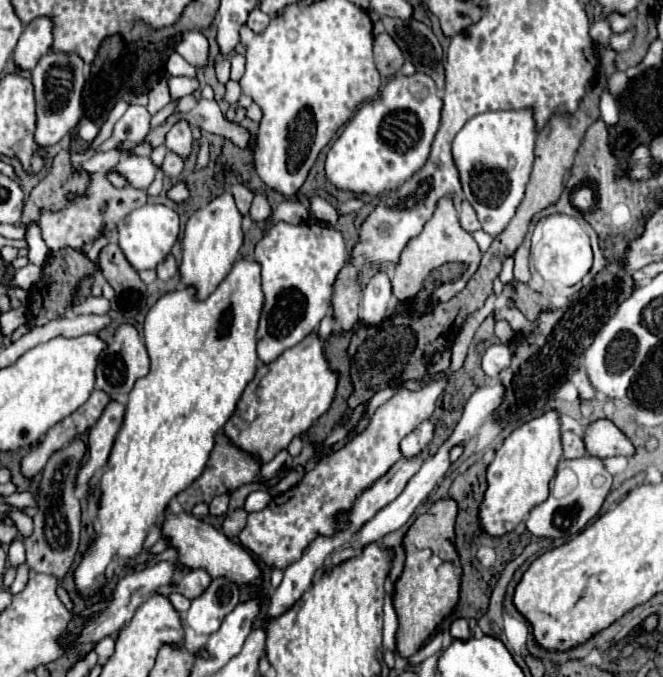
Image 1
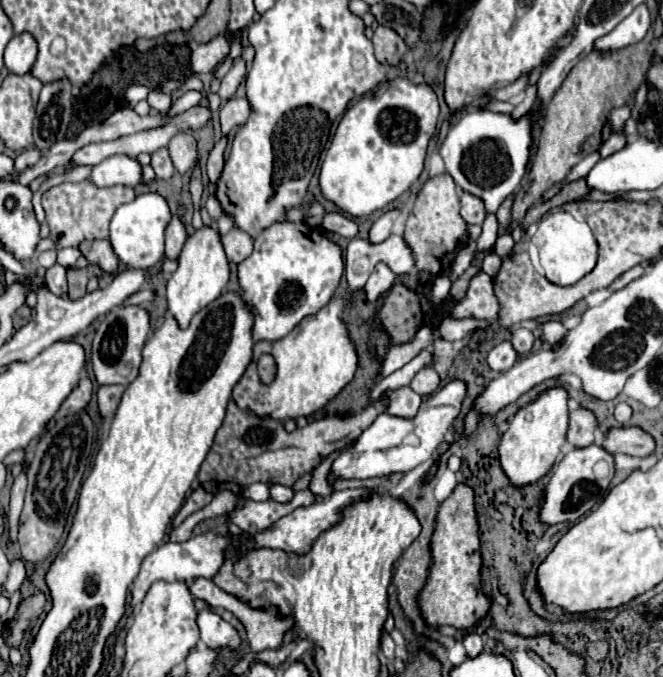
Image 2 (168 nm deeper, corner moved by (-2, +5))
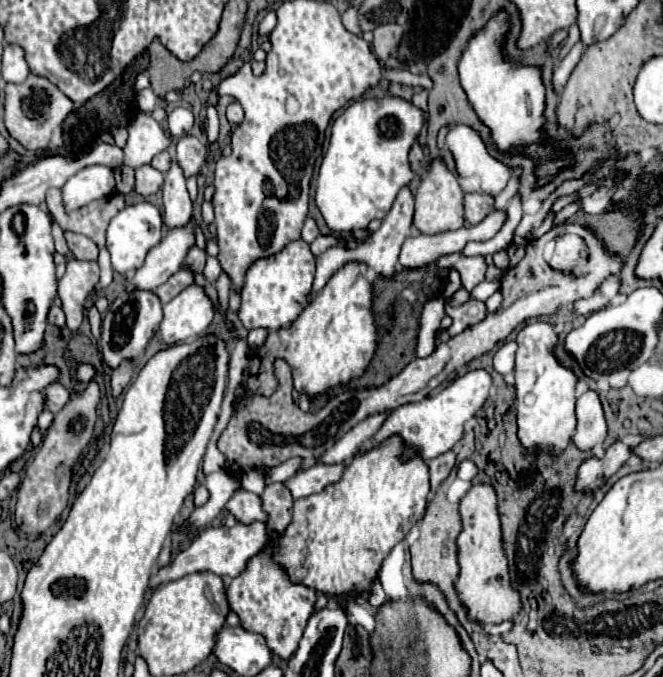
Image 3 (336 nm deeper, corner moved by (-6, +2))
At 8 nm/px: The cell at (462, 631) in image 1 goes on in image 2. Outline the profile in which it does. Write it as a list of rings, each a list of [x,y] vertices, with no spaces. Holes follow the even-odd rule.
[[[474,631],[464,635],[464,639],[462,639],[462,645],[466,647],[466,653],[468,653],[470,657],[476,657],[476,653],[480,653],[480,651],[482,651],[482,641],[480,641],[478,633],[474,633]]]

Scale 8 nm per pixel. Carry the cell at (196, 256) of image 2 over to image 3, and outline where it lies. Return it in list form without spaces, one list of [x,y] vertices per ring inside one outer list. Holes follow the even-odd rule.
[[[196,284],[182,290],[176,298],[164,304],[164,320],[158,334],[166,346],[198,338],[212,322],[214,306],[204,290]]]

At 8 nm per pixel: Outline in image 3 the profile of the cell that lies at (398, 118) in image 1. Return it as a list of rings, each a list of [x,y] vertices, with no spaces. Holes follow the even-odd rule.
[[[396,96],[356,100],[334,120],[330,146],[316,182],[316,204],[332,232],[342,234],[352,232],[352,228],[366,228],[372,220],[382,220],[388,214],[398,190],[410,184],[414,176],[408,164],[408,150],[422,126],[422,110]]]

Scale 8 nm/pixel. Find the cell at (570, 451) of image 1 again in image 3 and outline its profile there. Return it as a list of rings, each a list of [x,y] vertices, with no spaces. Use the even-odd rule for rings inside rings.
[[[586,390],[576,400],[576,418],[578,426],[572,434],[572,442],[580,450],[592,450],[600,446],[606,438],[606,420],[600,398],[594,390]]]

